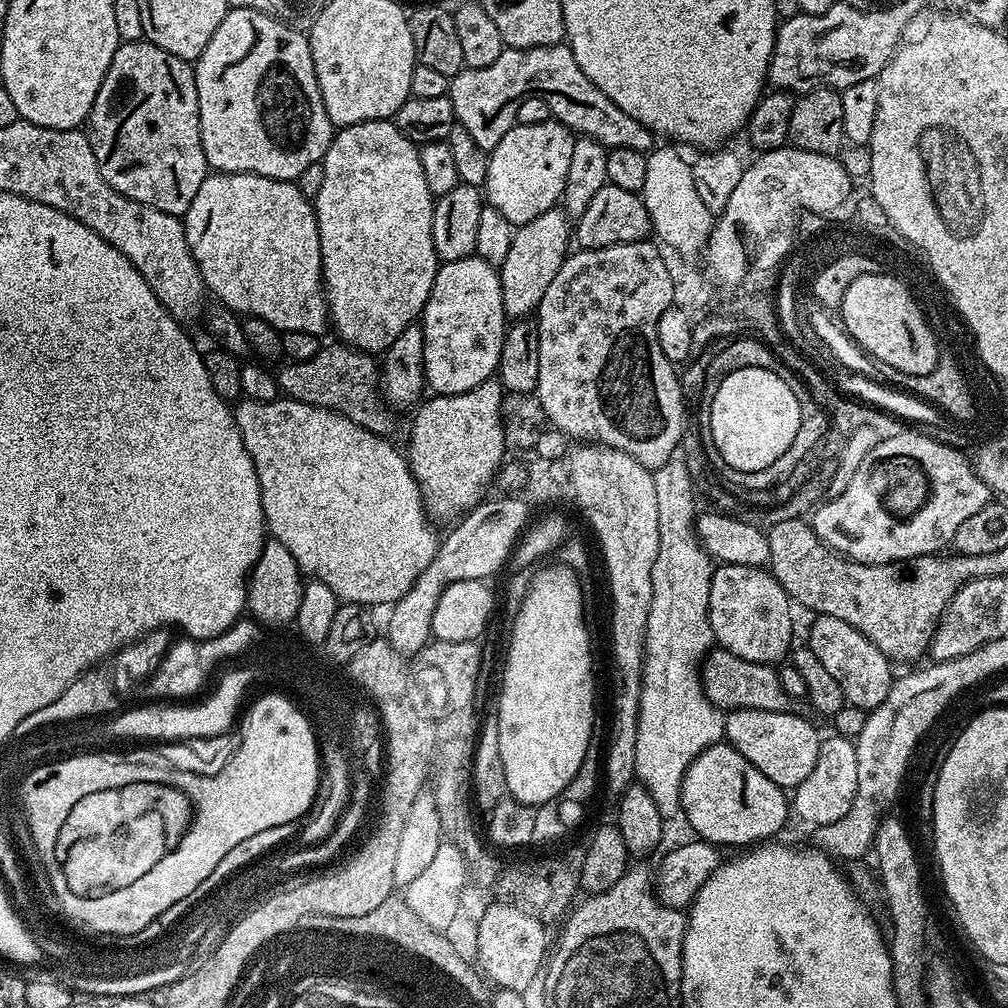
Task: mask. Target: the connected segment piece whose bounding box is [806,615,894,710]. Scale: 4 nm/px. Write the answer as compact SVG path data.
M817 615L812 624L812 633L806 640L807 647L830 670L830 678L842 686L842 694L847 703L871 710L886 700L886 694L890 694L894 673L893 665L887 656L878 650L878 646L871 644L866 637L854 626L839 621L838 618Z

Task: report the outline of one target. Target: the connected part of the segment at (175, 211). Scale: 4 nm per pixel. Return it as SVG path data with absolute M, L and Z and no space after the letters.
M124 42L102 78L102 86L94 98L94 106L86 121L88 141L98 158L102 178L126 198L154 206L171 216L183 217L188 211L198 186L210 174L206 154L202 150L200 107L193 65L166 50L147 42Z

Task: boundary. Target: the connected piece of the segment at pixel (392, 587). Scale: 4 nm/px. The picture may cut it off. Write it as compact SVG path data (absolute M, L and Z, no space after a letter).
M277 398L270 402L261 400L241 399L235 405L234 415L236 425L242 434L244 449L250 454L250 458L256 467L258 474L258 486L262 498L262 510L264 511L264 522L271 539L282 542L290 554L294 554L294 562L298 562L301 573L323 582L330 586L330 590L336 595L337 601L345 604L359 604L361 606L373 606L372 604L385 604L391 606L400 600L412 586L422 570L434 562L436 551L440 548L441 537L431 528L430 517L424 510L424 498L420 495L418 482L412 476L408 468L405 453L400 452L383 436L375 436L374 433L366 431L358 426L350 418L339 416L318 406L310 406L306 402L298 402L291 398Z

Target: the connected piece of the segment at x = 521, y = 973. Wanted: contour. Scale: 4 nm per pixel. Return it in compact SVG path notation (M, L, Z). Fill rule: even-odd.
M504 902L493 903L484 912L478 928L477 965L499 989L524 992L541 973L546 962L546 926Z

